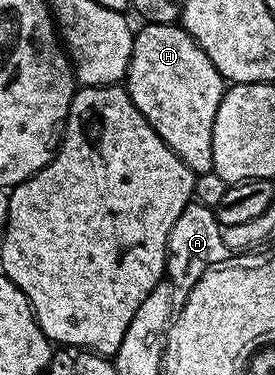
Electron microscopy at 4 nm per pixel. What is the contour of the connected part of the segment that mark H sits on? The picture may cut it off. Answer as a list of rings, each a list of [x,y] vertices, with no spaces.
[[[145,23],[143,27],[144,29],[142,29],[141,32],[139,29],[132,37],[132,53],[130,54],[128,75],[126,77],[127,94],[134,102],[134,106],[138,106],[138,110],[146,118],[146,122],[150,122],[150,126],[158,134],[158,138],[162,138],[162,142],[166,142],[166,146],[170,146],[170,150],[174,150],[174,154],[178,154],[178,158],[182,158],[182,162],[186,162],[186,166],[190,166],[192,172],[197,174],[211,172],[212,163],[214,162],[214,114],[218,114],[218,102],[222,102],[222,98],[224,97],[226,81],[223,76],[218,74],[214,62],[210,62],[210,58],[206,58],[204,51],[193,42],[190,38],[190,34],[179,23]]]

